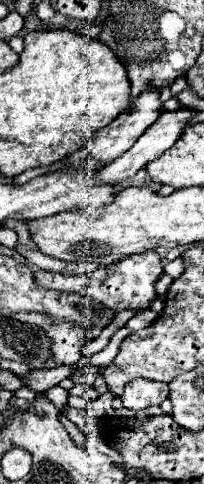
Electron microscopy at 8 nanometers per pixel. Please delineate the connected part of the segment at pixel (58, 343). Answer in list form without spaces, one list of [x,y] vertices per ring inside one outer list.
[[[19,314],[19,322],[39,326],[51,340],[51,356],[45,362],[45,368],[55,368],[61,364],[77,364],[81,360],[81,348],[85,336],[81,336],[81,328],[77,324],[57,324],[51,326],[45,316],[37,314]]]

